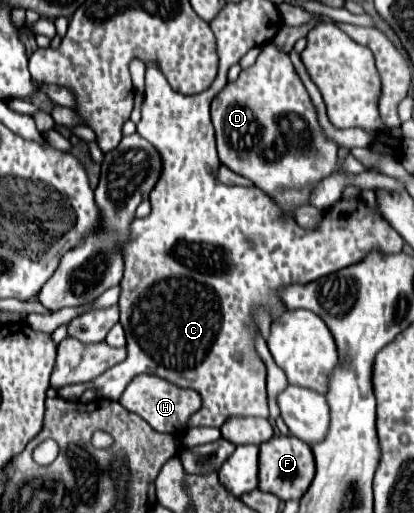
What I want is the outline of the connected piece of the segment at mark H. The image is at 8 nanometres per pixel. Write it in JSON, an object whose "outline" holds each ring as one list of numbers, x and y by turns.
{"outline":[[139,375,139,377,135,377,127,385,127,389,119,397,119,401,127,411,137,413,139,417,143,417,155,431,171,433,171,435,183,435,187,419,201,407,201,397,199,397,197,391,177,387,177,385,165,381,157,375]]}

